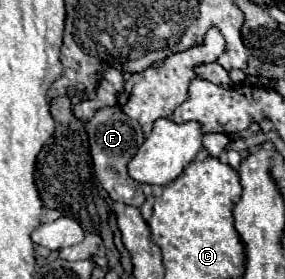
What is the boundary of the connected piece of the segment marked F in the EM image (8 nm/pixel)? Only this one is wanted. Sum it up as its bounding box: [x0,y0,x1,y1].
[87,106,145,206]

